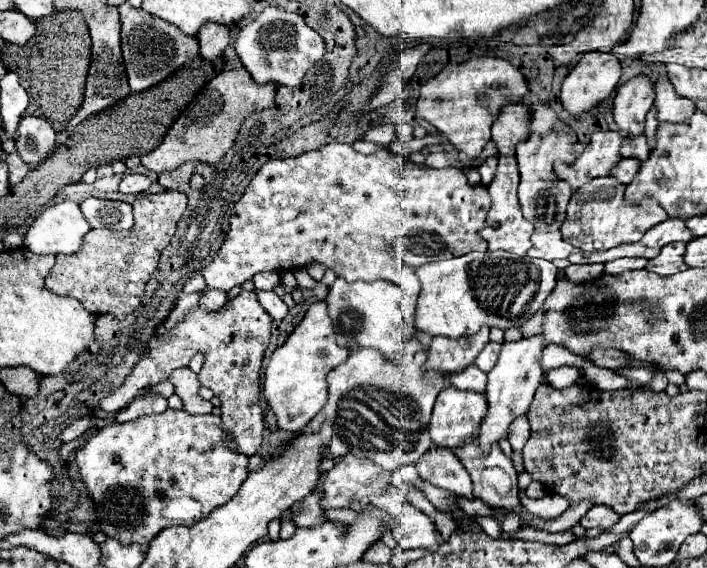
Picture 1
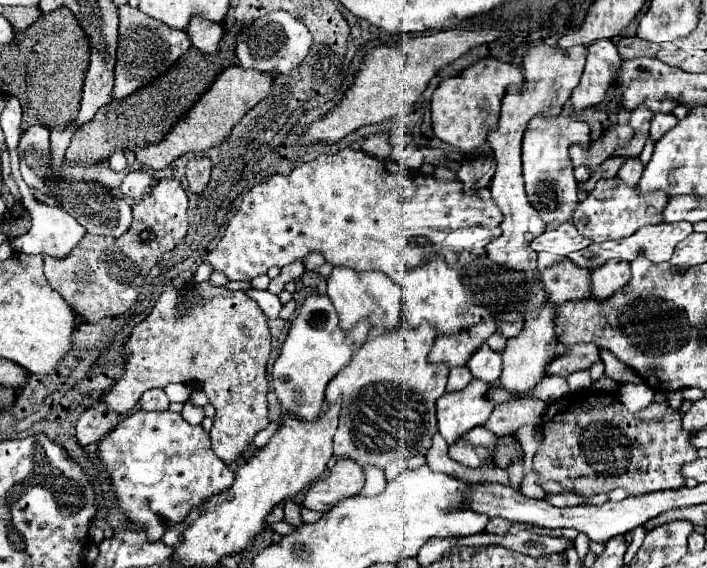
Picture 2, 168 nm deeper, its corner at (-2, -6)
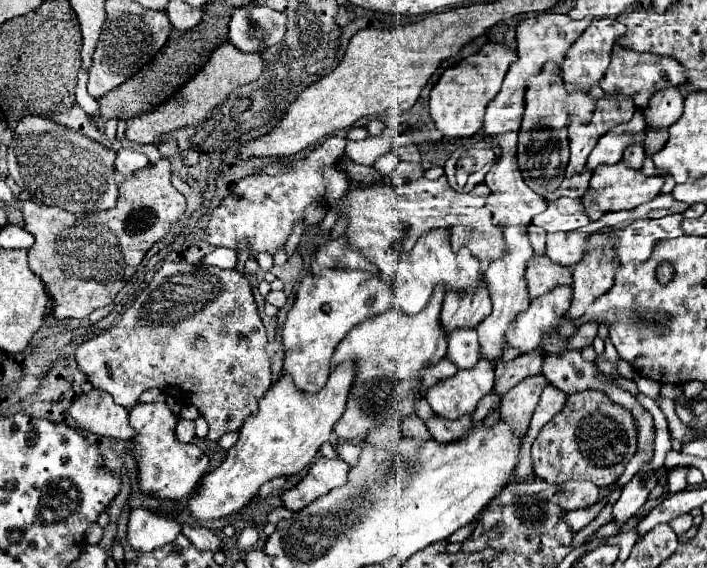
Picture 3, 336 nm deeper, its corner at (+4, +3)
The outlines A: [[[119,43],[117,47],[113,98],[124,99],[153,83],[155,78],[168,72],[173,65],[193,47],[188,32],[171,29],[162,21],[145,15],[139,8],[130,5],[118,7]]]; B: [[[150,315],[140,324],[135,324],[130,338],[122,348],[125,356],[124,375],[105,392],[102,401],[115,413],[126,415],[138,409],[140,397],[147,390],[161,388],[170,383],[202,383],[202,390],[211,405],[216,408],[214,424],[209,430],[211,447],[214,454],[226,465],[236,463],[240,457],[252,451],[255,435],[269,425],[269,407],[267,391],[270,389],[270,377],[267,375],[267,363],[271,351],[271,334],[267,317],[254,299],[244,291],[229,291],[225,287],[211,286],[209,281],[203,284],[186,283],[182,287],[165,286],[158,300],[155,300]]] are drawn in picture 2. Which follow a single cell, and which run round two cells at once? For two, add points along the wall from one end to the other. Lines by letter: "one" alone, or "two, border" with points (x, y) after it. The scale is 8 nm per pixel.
A: one
B: one

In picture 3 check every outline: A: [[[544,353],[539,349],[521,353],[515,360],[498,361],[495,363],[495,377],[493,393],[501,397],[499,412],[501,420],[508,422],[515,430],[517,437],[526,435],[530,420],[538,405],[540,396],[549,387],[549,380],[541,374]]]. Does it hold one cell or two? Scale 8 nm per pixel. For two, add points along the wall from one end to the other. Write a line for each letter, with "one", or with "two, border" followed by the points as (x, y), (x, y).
A: two, border (540, 373), (525, 377), (500, 396)

